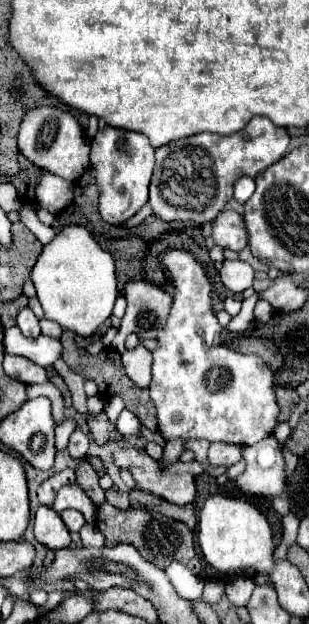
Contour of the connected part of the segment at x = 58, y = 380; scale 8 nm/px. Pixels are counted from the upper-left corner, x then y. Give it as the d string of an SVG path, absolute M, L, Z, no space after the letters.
M53 366L51 368L47 368L47 376L49 376L49 380L61 390L61 394L63 394L63 398L65 398L65 406L69 408L71 406L71 394L69 394L69 388L67 388L67 384L65 384L65 380L53 370Z

